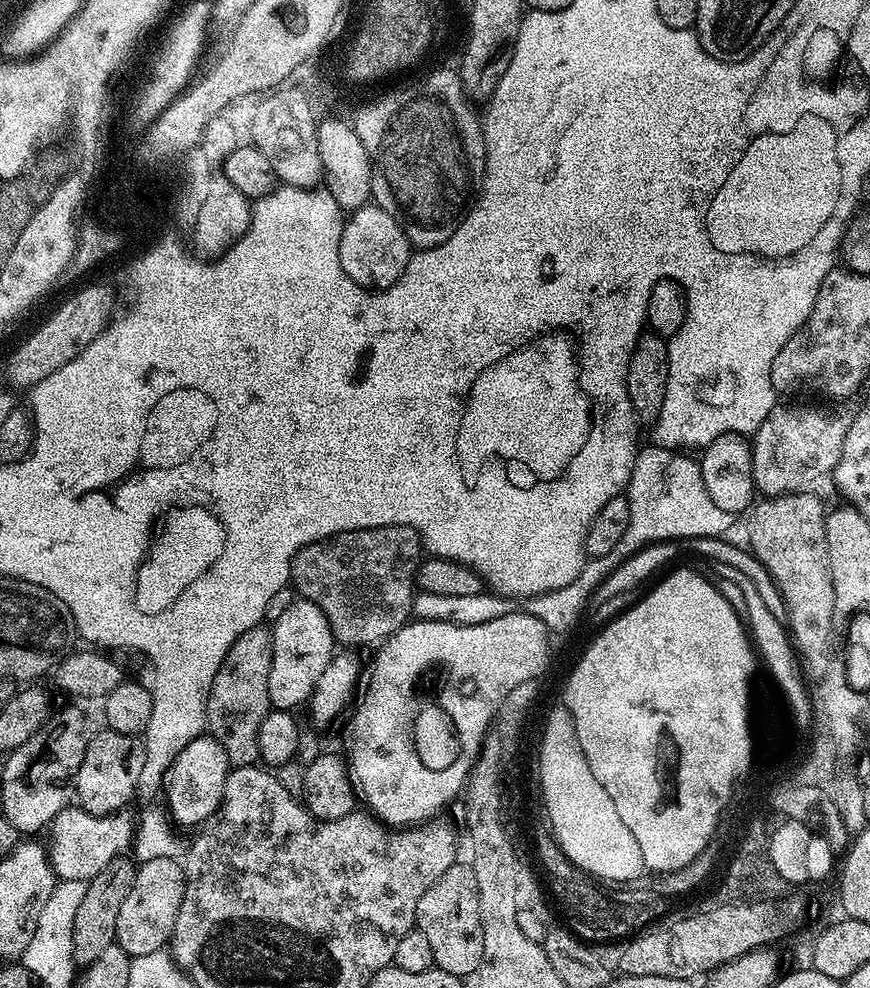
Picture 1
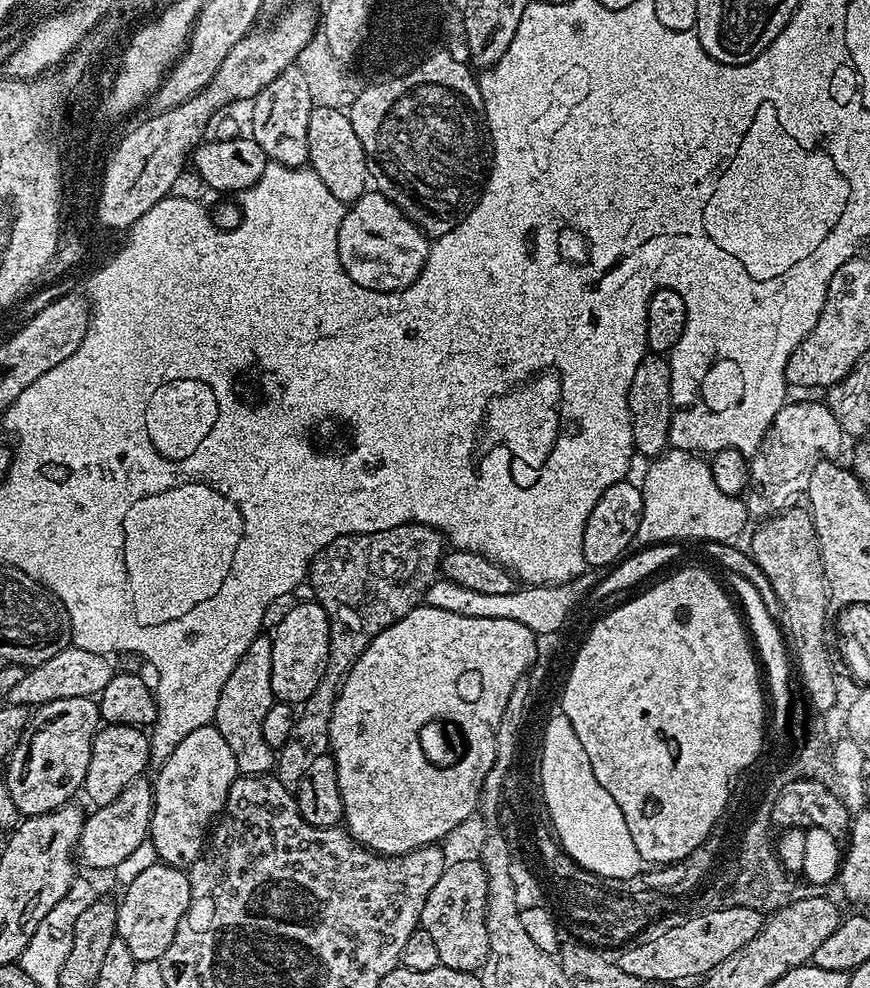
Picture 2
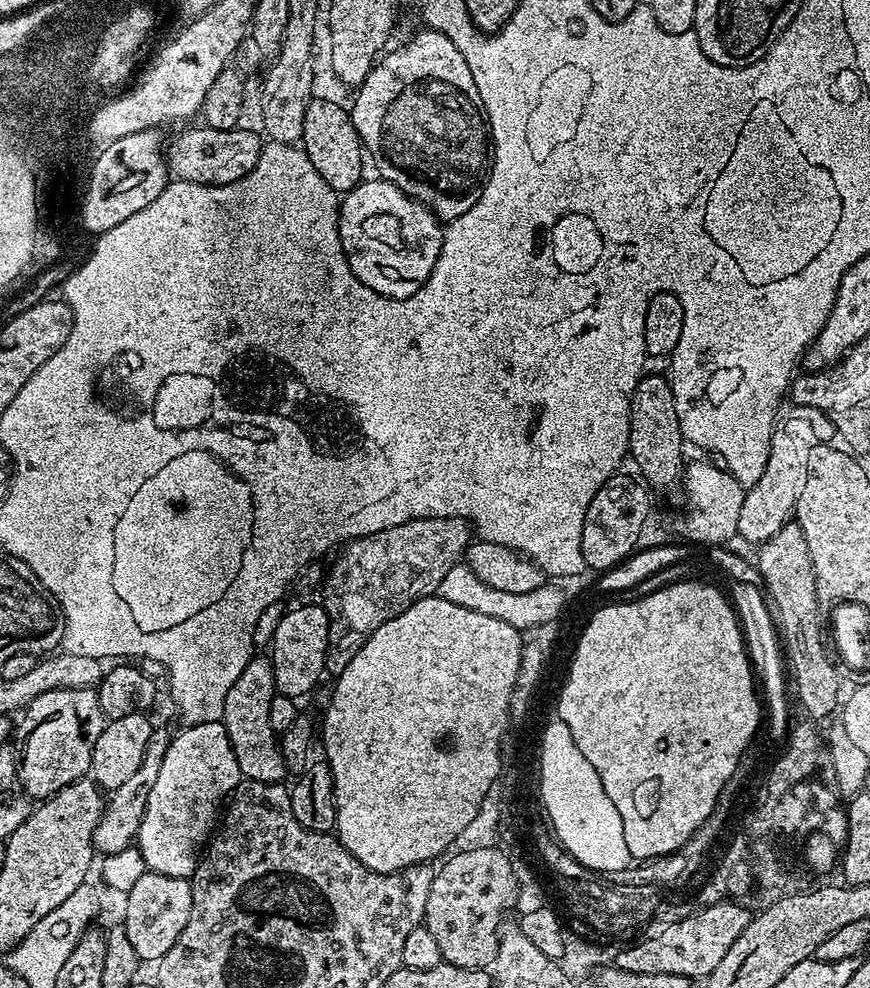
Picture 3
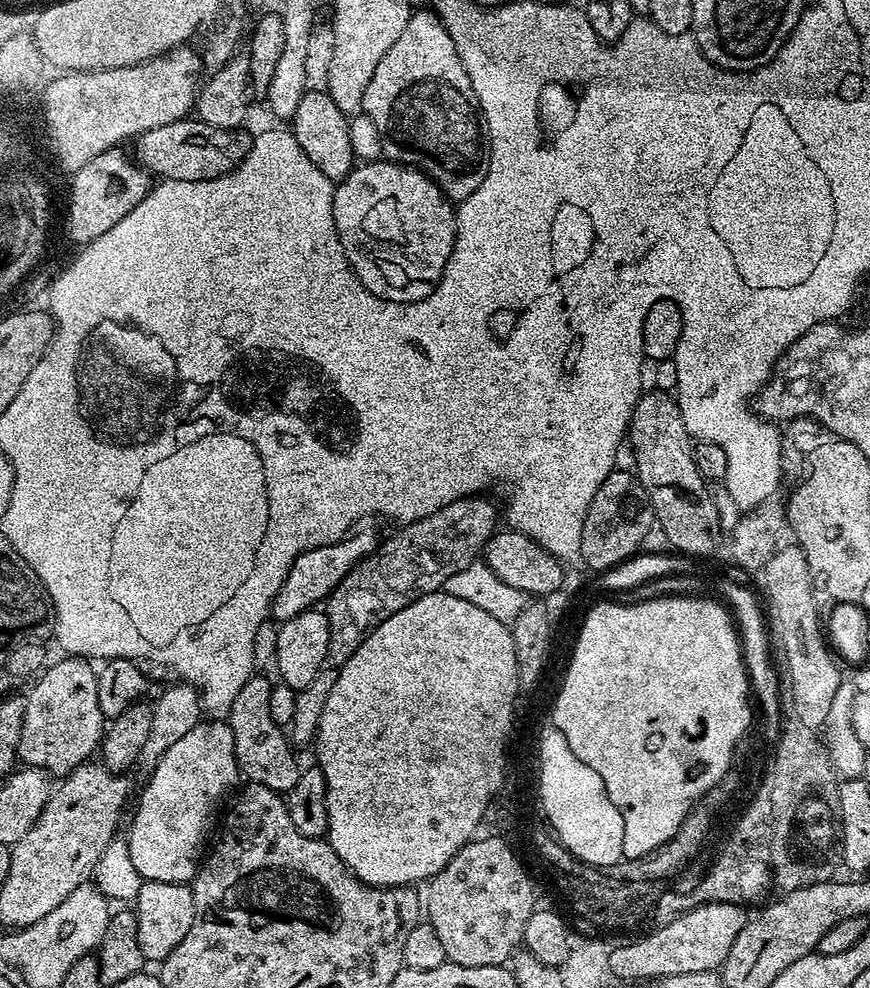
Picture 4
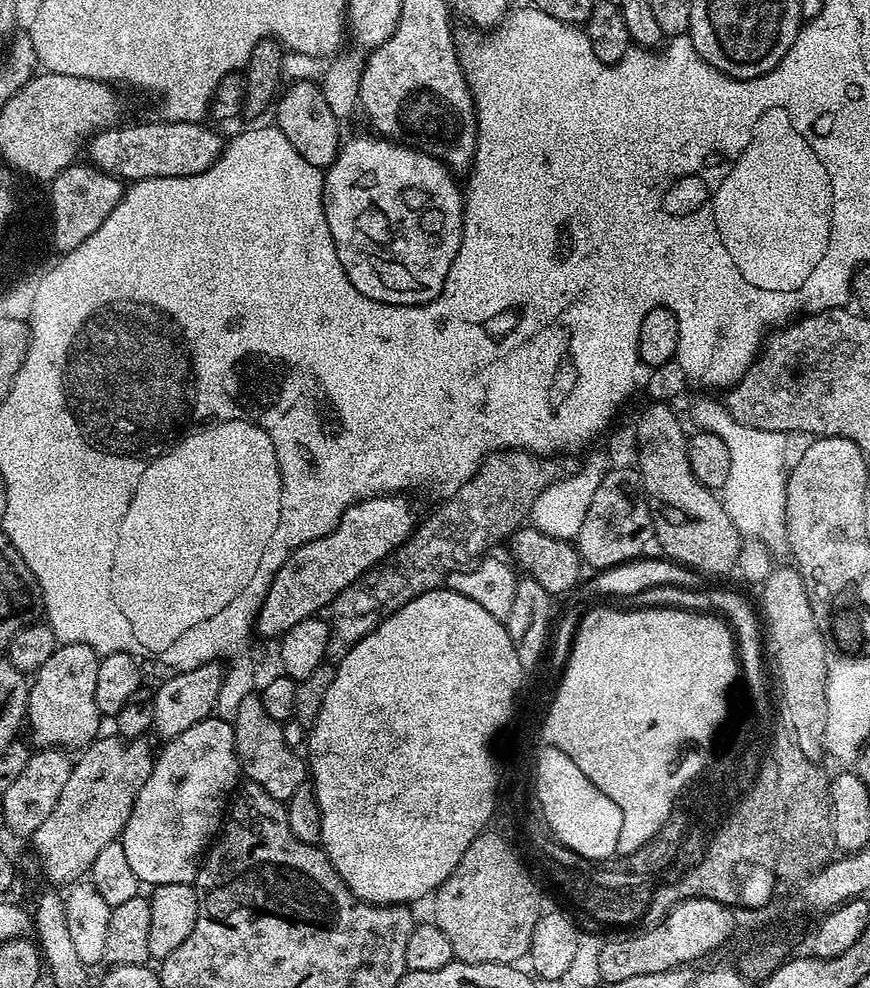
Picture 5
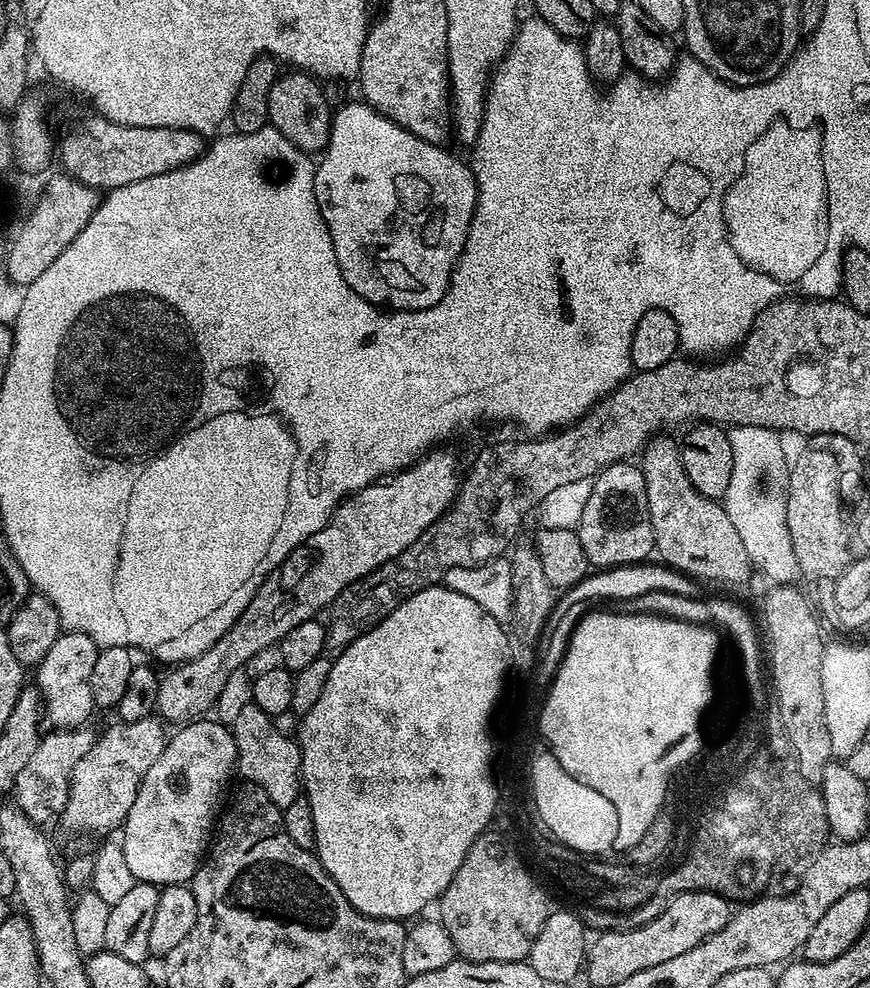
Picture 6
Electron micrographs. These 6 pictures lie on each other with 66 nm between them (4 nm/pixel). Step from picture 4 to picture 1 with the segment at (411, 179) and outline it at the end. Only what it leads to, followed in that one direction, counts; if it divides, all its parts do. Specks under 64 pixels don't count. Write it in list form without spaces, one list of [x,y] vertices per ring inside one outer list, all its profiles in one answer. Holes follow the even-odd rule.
[[[375,202],[362,205],[345,219],[340,235],[342,270],[346,270],[353,282],[366,289],[383,290],[398,283],[413,251],[413,245],[408,243],[408,235],[404,233],[402,226]]]

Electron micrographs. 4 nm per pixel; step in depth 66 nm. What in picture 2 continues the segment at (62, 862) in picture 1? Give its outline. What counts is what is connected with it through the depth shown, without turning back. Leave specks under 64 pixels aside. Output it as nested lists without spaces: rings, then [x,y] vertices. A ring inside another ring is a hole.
[[[140,777],[128,783],[114,802],[99,805],[84,821],[84,829],[78,838],[74,852],[81,865],[98,870],[114,870],[119,862],[147,843],[154,804],[153,783],[147,777]]]

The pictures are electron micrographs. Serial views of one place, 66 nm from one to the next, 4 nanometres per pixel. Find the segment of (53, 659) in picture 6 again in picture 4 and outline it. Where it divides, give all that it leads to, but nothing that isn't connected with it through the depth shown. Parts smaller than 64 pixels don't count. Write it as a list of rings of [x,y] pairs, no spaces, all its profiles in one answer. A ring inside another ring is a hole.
[[[84,658],[60,659],[64,660],[49,663],[35,677],[36,685],[24,696],[19,754],[27,767],[38,768],[56,778],[89,763],[93,759],[92,751],[101,747],[106,731],[106,718],[98,706],[97,669]]]

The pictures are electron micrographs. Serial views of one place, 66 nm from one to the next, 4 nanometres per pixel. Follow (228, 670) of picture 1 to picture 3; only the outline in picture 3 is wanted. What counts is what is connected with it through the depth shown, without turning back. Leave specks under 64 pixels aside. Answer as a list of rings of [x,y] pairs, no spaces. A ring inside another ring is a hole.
[[[260,654],[253,655],[246,670],[242,670],[234,686],[230,686],[230,694],[226,694],[223,724],[238,762],[238,770],[244,780],[279,784],[285,779],[283,776],[286,776],[286,769],[278,734],[270,726],[270,704],[276,695],[278,693],[271,659]]]

